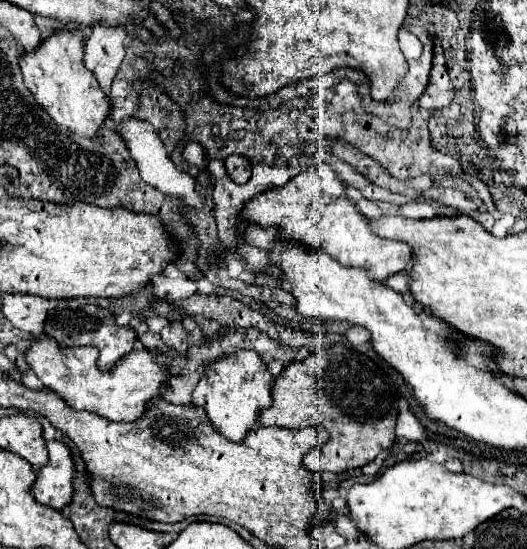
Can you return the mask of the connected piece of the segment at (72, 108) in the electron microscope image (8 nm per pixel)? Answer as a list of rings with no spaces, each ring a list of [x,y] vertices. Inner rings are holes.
[[[79,29],[51,35],[35,53],[23,55],[19,65],[25,87],[57,125],[63,125],[81,137],[95,137],[99,133],[111,113],[111,103],[95,75],[83,65],[83,33]]]

